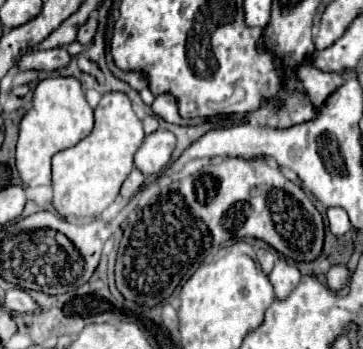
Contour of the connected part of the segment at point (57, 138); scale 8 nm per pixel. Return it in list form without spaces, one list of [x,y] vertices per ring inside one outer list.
[[[47,78],[33,94],[33,106],[19,126],[17,170],[23,186],[51,184],[51,158],[81,142],[93,130],[93,108],[87,104],[83,86],[75,78]]]

